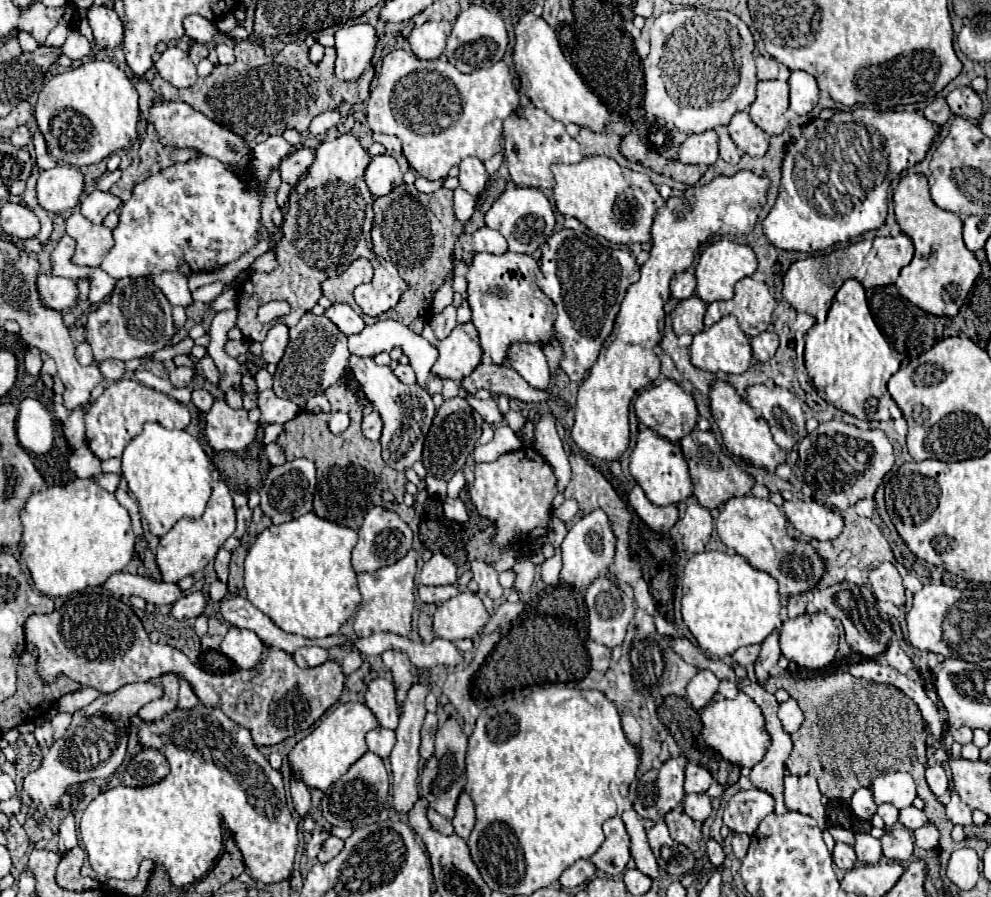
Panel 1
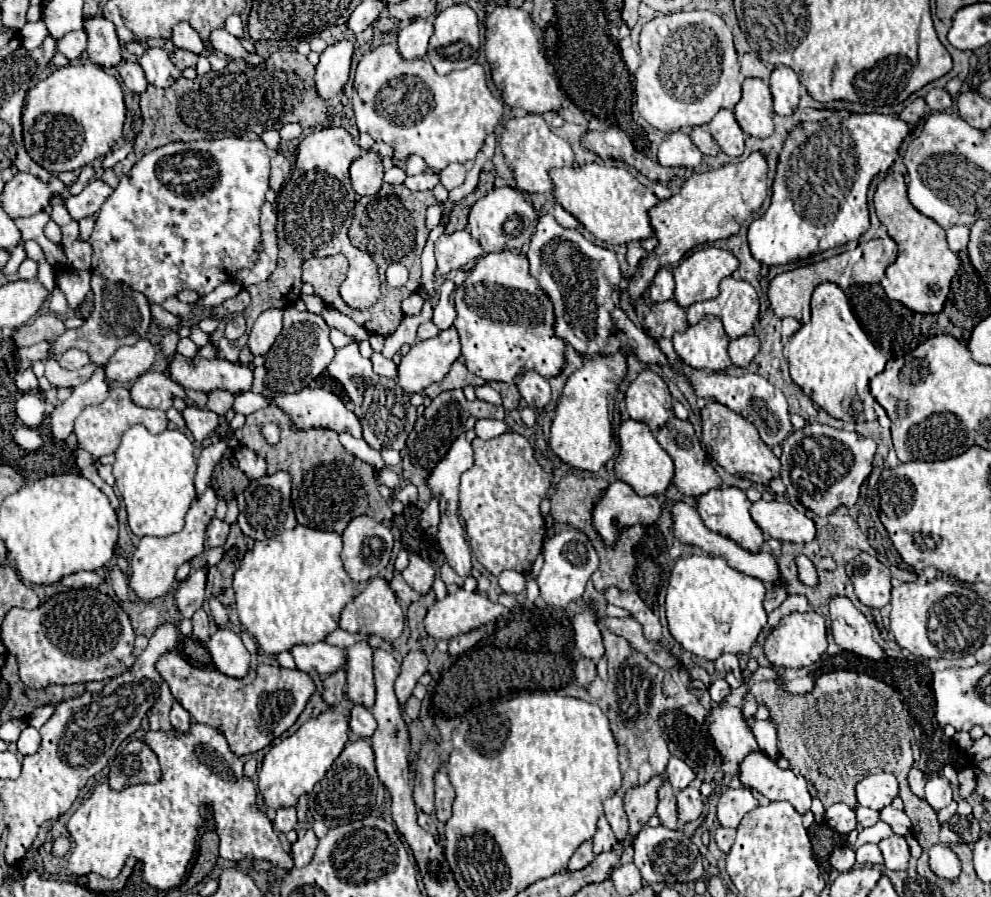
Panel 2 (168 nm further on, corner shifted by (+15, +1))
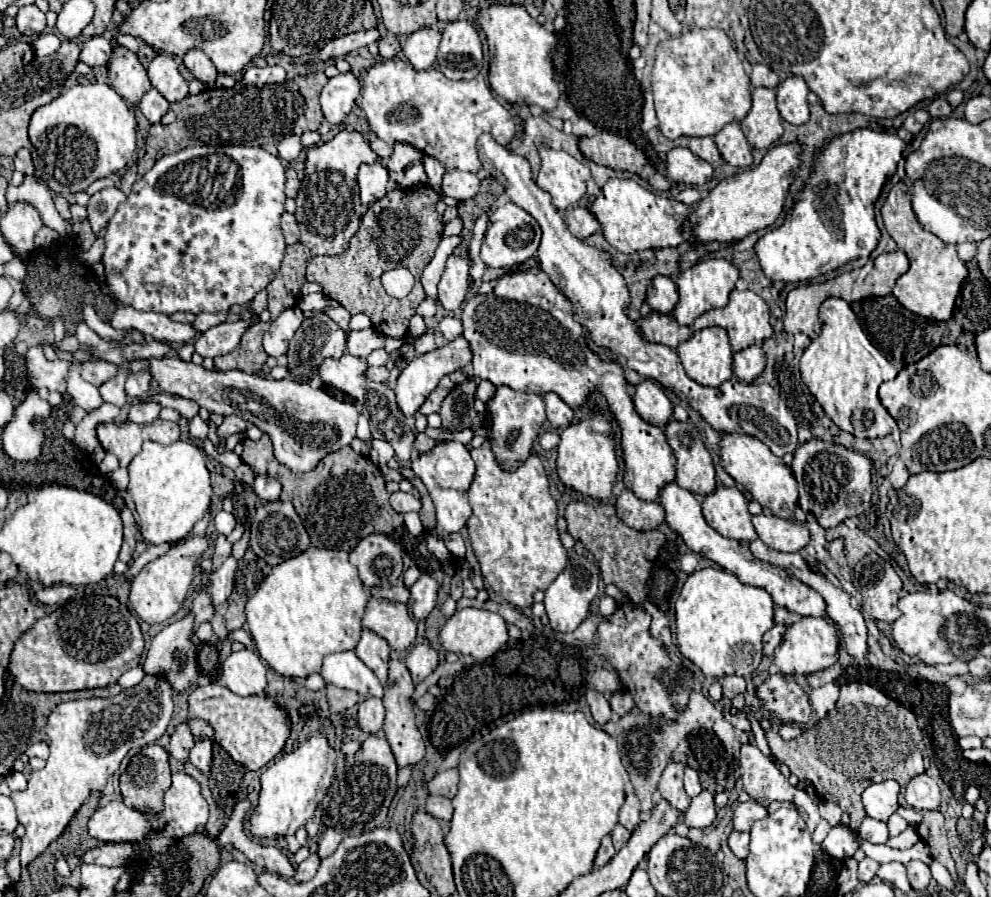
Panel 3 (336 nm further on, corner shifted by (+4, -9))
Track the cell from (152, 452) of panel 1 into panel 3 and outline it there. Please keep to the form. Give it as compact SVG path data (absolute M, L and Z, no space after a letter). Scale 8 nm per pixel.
M146 440L142 450L130 462L128 472L128 494L136 504L136 512L140 516L140 534L148 544L178 542L186 538L210 506L210 472L202 450L190 442L178 440L170 446L162 446Z

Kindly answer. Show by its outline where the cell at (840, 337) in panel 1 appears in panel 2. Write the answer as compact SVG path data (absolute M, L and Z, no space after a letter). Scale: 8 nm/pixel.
M831 282L819 284L811 298L809 324L801 326L789 340L793 382L829 416L843 422L863 422L863 402L869 398L869 380L879 374L886 363L881 349L867 338L853 316L843 290Z

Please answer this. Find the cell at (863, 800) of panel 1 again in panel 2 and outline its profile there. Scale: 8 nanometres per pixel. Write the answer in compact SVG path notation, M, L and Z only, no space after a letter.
M833 804L831 808L827 808L825 822L829 824L829 828L833 828L835 832L839 832L841 836L849 834L857 826L855 812L847 804Z

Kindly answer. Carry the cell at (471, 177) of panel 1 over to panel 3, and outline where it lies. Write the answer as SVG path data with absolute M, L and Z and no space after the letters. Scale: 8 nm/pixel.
M452 170L444 174L442 190L446 196L456 198L458 202L474 198L480 188L480 180L472 172L462 172L462 170Z

